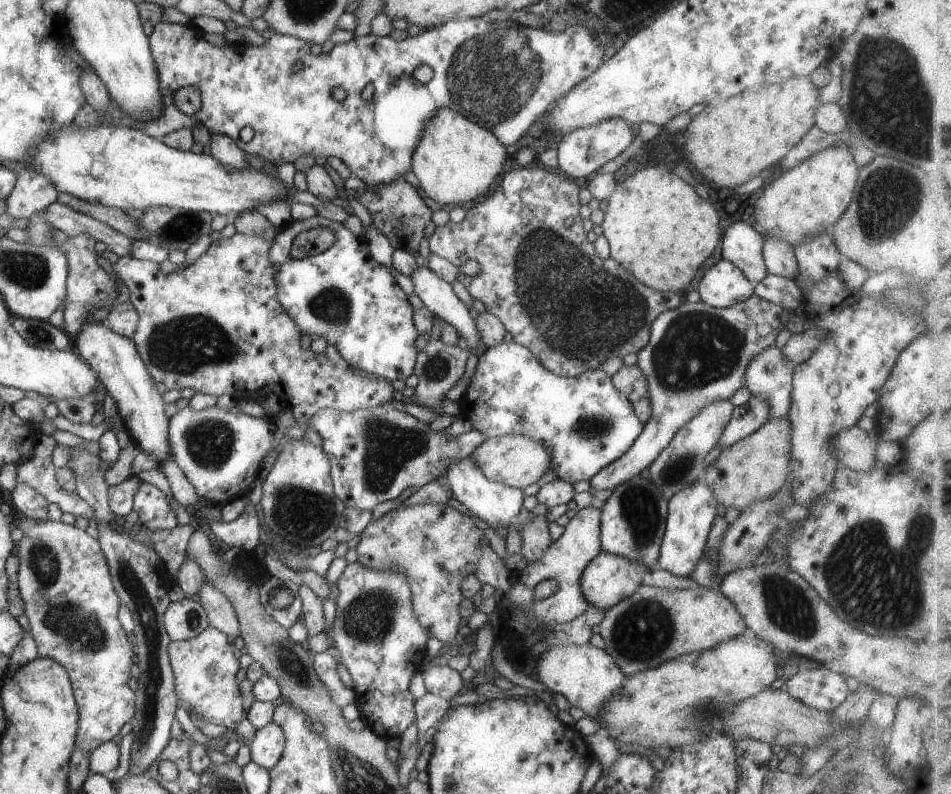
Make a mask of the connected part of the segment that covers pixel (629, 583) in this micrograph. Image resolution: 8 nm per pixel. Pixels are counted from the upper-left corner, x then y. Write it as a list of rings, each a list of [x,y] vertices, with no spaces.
[[[601,552],[588,563],[581,576],[581,589],[590,606],[607,611],[627,596],[630,596],[650,573],[647,567],[627,558]]]

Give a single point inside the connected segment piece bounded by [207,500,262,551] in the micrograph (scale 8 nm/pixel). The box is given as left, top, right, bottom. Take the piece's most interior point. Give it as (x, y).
(243, 533)

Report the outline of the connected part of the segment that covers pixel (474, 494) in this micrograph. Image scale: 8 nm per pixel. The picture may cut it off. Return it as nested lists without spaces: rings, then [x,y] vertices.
[[[471,456],[463,457],[457,463],[451,463],[447,470],[446,480],[454,498],[462,502],[473,516],[487,522],[491,527],[510,528],[514,526],[514,519],[522,510],[522,502],[526,497],[523,490],[510,488],[490,480],[482,474],[480,467]]]

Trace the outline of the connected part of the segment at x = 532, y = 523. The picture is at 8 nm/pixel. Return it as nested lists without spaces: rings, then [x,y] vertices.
[[[530,514],[527,521],[526,524],[523,524],[524,528],[521,529],[517,526],[517,529],[523,542],[521,555],[528,560],[528,563],[533,563],[545,555],[547,548],[553,542],[545,516]]]

